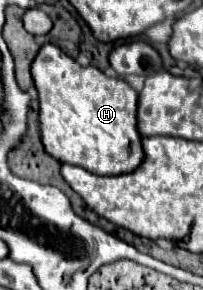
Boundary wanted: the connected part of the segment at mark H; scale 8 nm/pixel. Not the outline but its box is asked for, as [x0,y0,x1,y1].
[31,45,145,175]

